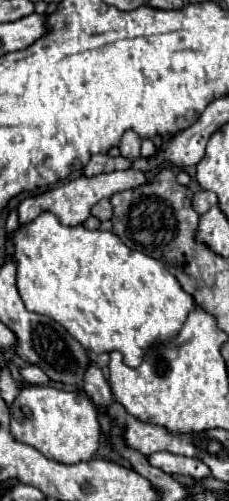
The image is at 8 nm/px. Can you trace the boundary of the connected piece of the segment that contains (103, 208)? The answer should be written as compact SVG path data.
M108 199L98 201L98 203L92 207L92 215L94 215L94 217L98 217L100 221L110 219L110 217L112 217L112 205L110 205L110 201L108 201Z

